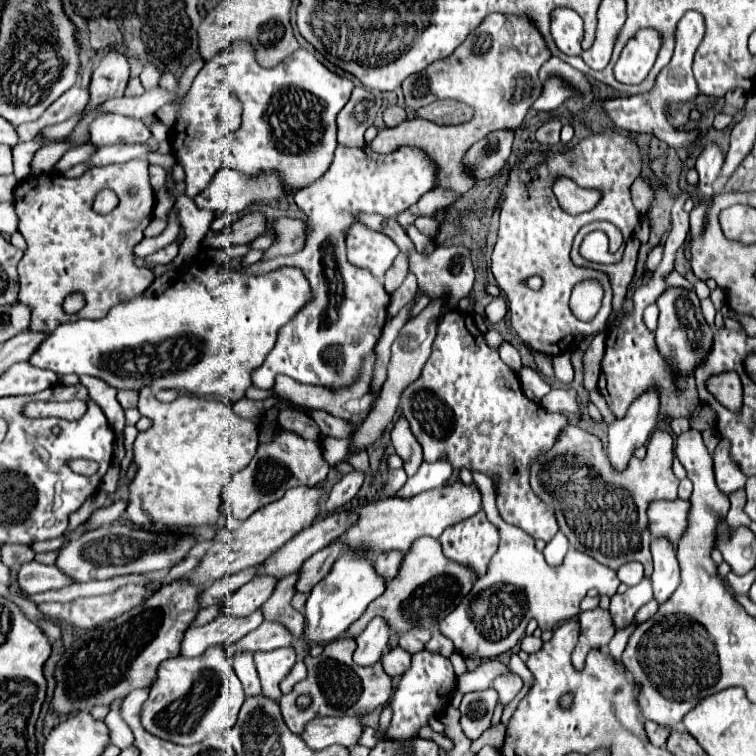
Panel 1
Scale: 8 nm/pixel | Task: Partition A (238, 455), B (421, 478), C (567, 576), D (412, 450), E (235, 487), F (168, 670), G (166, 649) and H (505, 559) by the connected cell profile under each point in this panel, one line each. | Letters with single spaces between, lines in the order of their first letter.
A
B
C H
D
E
F
G

